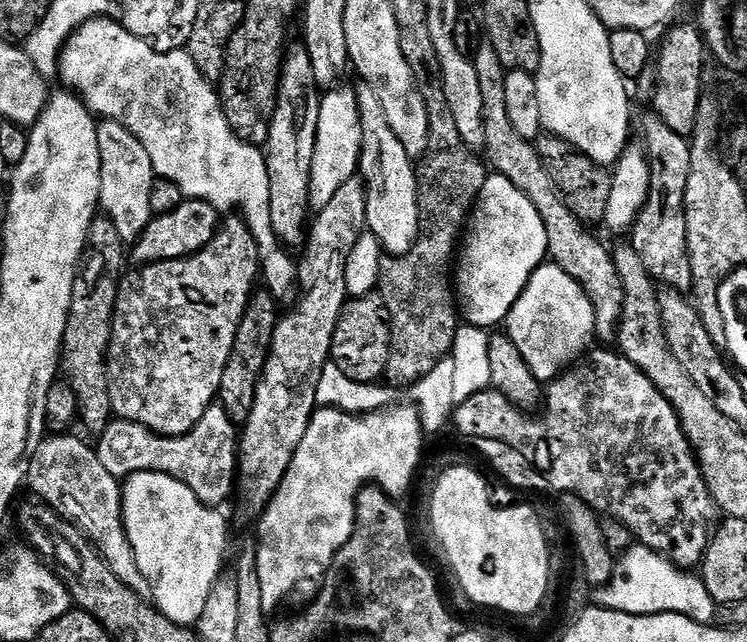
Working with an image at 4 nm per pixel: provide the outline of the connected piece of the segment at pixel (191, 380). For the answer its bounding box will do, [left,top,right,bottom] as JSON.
[106,218,262,436]

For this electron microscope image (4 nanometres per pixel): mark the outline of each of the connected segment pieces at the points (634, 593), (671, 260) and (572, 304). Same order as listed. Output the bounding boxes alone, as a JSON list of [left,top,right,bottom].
[[595,546,718,624],[632,113,694,287],[506,262,596,382]]

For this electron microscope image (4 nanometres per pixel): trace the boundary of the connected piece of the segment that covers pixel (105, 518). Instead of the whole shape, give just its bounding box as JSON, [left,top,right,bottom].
[27,433,149,597]

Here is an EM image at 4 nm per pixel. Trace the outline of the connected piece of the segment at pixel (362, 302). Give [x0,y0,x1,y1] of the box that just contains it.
[331,294,392,384]

